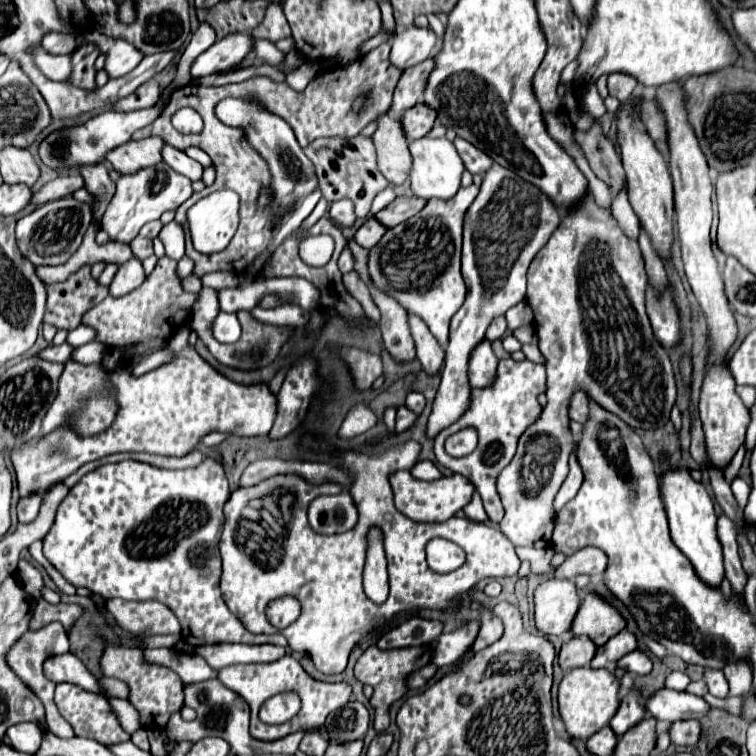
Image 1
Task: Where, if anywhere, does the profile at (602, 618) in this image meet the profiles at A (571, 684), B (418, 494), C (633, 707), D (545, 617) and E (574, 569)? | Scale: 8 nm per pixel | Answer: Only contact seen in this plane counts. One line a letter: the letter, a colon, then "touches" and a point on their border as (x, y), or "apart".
A: apart
B: apart
C: apart
D: touches (576, 612)
E: apart

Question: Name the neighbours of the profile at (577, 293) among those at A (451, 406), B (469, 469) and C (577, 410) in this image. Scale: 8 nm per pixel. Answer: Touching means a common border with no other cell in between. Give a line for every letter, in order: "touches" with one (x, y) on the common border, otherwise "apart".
A: touches (537, 253)
B: touches (508, 464)
C: touches (571, 397)

